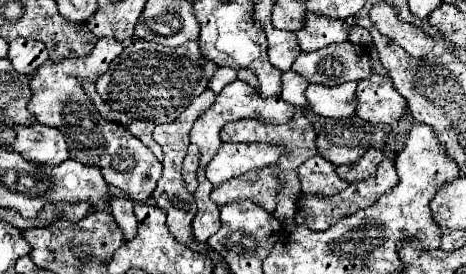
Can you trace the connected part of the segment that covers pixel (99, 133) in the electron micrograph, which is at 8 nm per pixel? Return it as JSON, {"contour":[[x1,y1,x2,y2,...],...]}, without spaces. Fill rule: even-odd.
{"contour":[[114,37,98,39,92,53,86,57,76,59,64,59,64,61,52,61,48,59,36,73,30,77,30,103,28,109,36,117,38,123,56,127,70,151,70,159,80,161,82,165,96,165,102,169,102,177,108,185,120,189,126,197,134,201,148,201,152,191,156,189,158,179,162,177,162,163,154,157,150,149,140,143,128,129,124,129,120,123,104,121,100,113,94,109,90,97,84,93,82,81,84,77,100,77,108,71,110,63,122,53,122,43]]}

